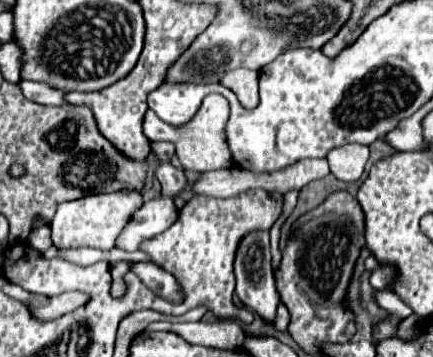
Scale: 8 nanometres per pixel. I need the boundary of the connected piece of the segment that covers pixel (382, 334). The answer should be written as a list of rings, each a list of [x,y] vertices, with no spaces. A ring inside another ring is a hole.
[[[390,317],[388,321],[380,323],[380,325],[376,327],[376,331],[374,331],[374,337],[376,337],[376,339],[388,339],[388,337],[394,337],[398,321],[400,321],[398,317]]]

